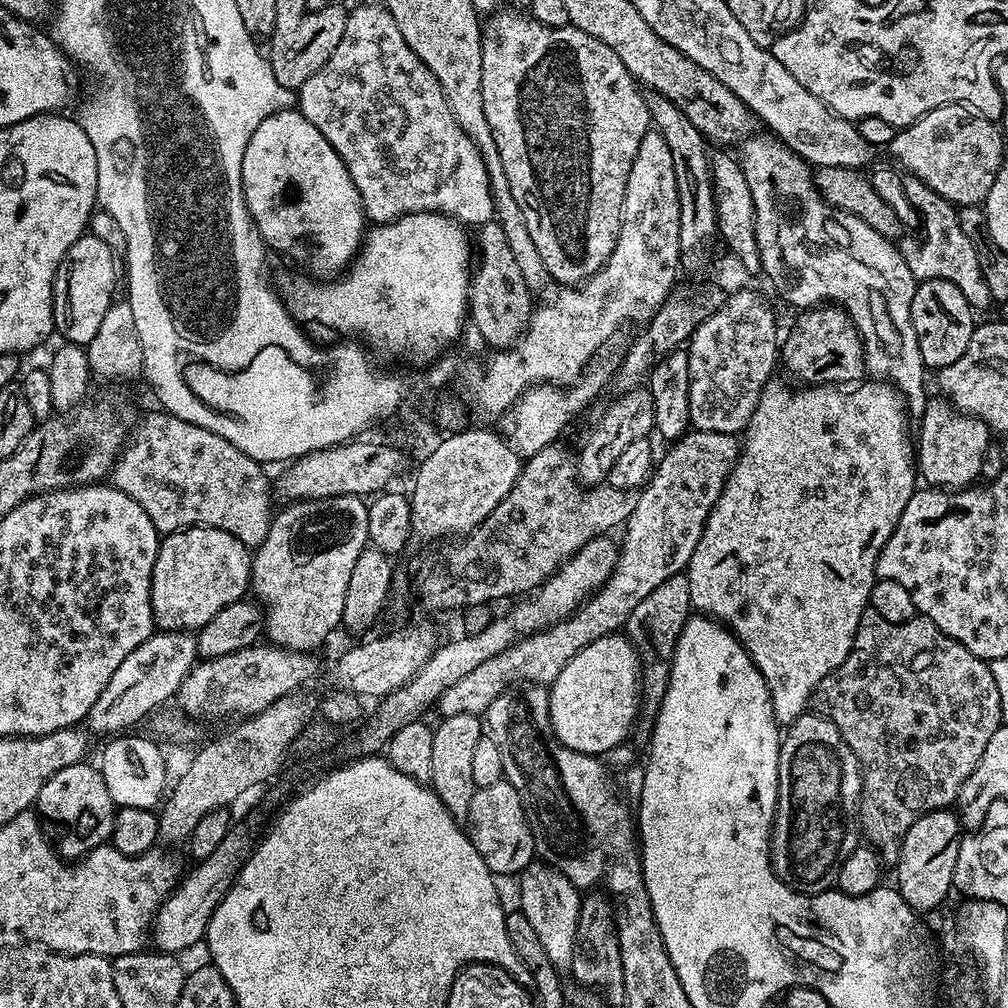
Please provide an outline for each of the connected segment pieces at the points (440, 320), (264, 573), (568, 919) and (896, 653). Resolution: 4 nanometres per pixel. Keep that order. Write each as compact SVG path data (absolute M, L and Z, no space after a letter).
M412 212L411 215L401 216L389 224L377 224L369 227L360 245L359 252L356 253L352 263L348 265L346 271L339 278L333 279L331 282L317 282L304 274L295 276L292 272L284 272L277 278L277 286L275 285L275 287L278 289L280 299L284 302L284 309L289 312L297 324L303 327L309 337L320 342L328 342L324 340L333 339L332 341L335 341L337 339L335 336L340 335L340 338L351 338L353 341L363 342L373 353L375 353L374 351L381 352L384 356L393 356L394 359L405 360L408 364L428 366L448 348L446 346L451 340L456 342L461 339L461 333L466 325L466 317L469 315L468 286L470 283L470 265L474 260L474 244L470 236L464 232L467 232L465 225L449 216L440 215L437 212Z
M333 496L331 500L302 500L292 502L271 517L268 536L255 549L252 556L251 591L256 591L266 621L266 636L280 649L291 652L315 653L316 647L345 619L344 603L350 586L350 574L358 554L369 547L368 507L358 496Z
M539 862L524 869L520 880L520 908L524 911L523 923L530 929L535 943L550 958L557 970L572 964L572 955L578 952L577 928L579 926L582 893L563 871L543 868Z
M865 614L860 620L860 625L856 631L856 645L852 647L852 652L846 658L846 662L840 667L839 672L835 673L823 685L824 708L827 719L831 727L840 731L840 736L844 739L844 744L856 755L858 763L864 767L864 797L860 800L860 828L864 831L864 836L869 845L880 853L885 861L892 862L899 857L900 846L903 844L906 834L920 818L931 812L939 812L957 803L960 789L964 784L973 779L972 771L981 767L984 751L994 738L994 734L1002 723L1002 705L999 702L998 688L994 682L994 674L991 667L985 661L980 660L966 646L962 646L954 638L947 636L934 622L923 618L911 620L909 624L891 624L886 622L886 618L875 614Z

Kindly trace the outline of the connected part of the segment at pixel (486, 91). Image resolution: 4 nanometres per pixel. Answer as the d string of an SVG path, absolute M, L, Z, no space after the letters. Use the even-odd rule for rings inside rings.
M520 10L504 11L497 11L489 19L493 20L489 24L487 21L482 28L480 41L482 110L485 111L486 121L489 122L494 142L497 143L505 176L509 179L509 192L514 194L518 208L522 210L525 224L530 230L530 238L534 240L534 245L538 248L539 257L545 263L546 270L549 271L557 285L580 286L608 263L613 250L616 249L616 243L620 237L620 221L624 214L624 195L630 166L634 166L634 158L638 154L638 146L642 146L642 138L650 132L648 101L645 93L638 87L637 81L633 80L632 75L626 70L626 66L622 66L618 54L614 54L610 46L598 42L598 38L590 38L590 34L571 26L551 28L538 22L531 15L523 16L525 13Z

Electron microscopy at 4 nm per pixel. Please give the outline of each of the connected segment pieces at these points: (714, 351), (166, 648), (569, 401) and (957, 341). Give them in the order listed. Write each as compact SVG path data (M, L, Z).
M736 292L725 299L719 315L740 316L740 328L748 332L751 328L764 328L764 336L756 337L748 332L741 340L735 340L728 332L720 328L697 327L686 344L688 369L690 370L690 424L697 432L724 432L740 434L748 427L764 387L773 379L772 371L778 368L778 344L776 340L776 316L768 309L768 304L756 292Z
M157 631L148 636L146 642L142 642L134 650L130 650L130 654L126 654L122 666L118 666L118 670L114 670L110 682L106 684L106 690L102 690L102 694L98 694L98 702L94 702L94 706L88 711L86 717L87 731L92 734L95 732L120 734L125 730L133 729L130 727L138 723L143 716L145 719L161 706L167 705L164 703L183 686L184 679L187 678L188 671L191 670L195 660L198 660L198 653L196 651L196 636L193 633Z
M605 346L595 352L588 360L583 374L569 386L532 385L520 396L512 408L514 424L512 426L511 443L521 457L541 455L549 445L555 443L558 437L604 390L613 383L616 373L622 365L623 353L612 352Z
M922 280L916 285L912 299L910 328L916 335L916 348L924 359L924 364L933 370L939 370L958 362L968 352L971 335L978 325L977 318L972 317L972 303L954 286L954 282L945 280Z

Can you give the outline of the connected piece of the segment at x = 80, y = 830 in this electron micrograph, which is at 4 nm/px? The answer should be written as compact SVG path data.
M88 762L66 766L62 770L58 770L44 784L34 808L45 821L47 821L46 819L53 820L54 823L69 828L88 850L109 843L118 811L117 805L112 803L110 792L106 790L99 767L92 765L91 768Z

